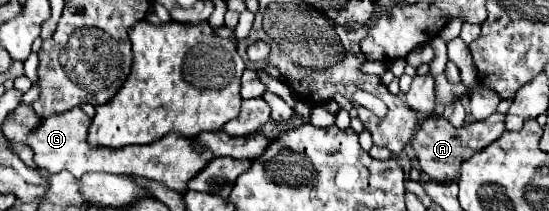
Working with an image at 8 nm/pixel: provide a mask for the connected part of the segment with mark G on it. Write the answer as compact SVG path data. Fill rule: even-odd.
M79 107L69 109L65 113L57 113L53 117L43 119L27 137L27 145L33 151L33 161L37 167L47 169L49 173L59 173L67 169L77 179L85 173L101 171L101 173L121 173L121 175L139 175L147 179L155 179L165 183L171 189L185 191L185 183L195 177L211 157L211 153L191 147L187 137L179 137L179 133L169 133L161 141L149 145L133 145L121 149L105 149L105 147L89 147L87 145L87 127L91 125L91 117L87 117Z

